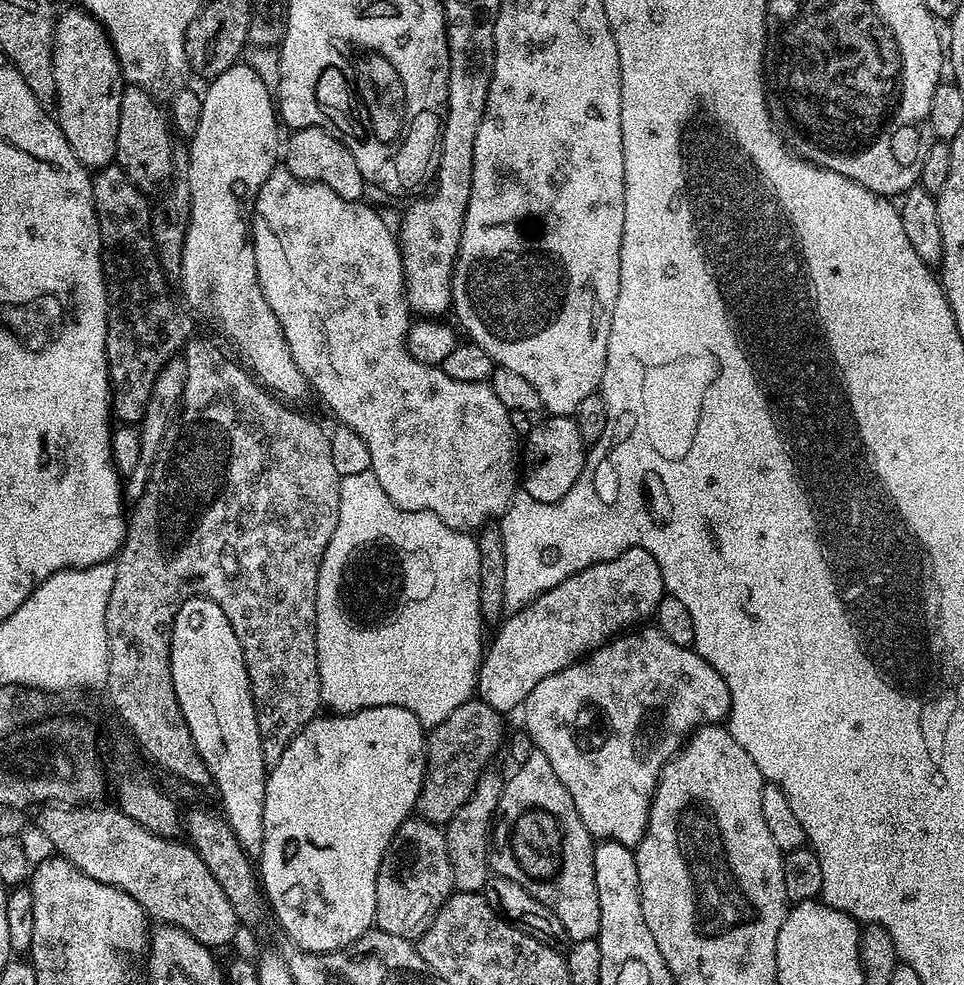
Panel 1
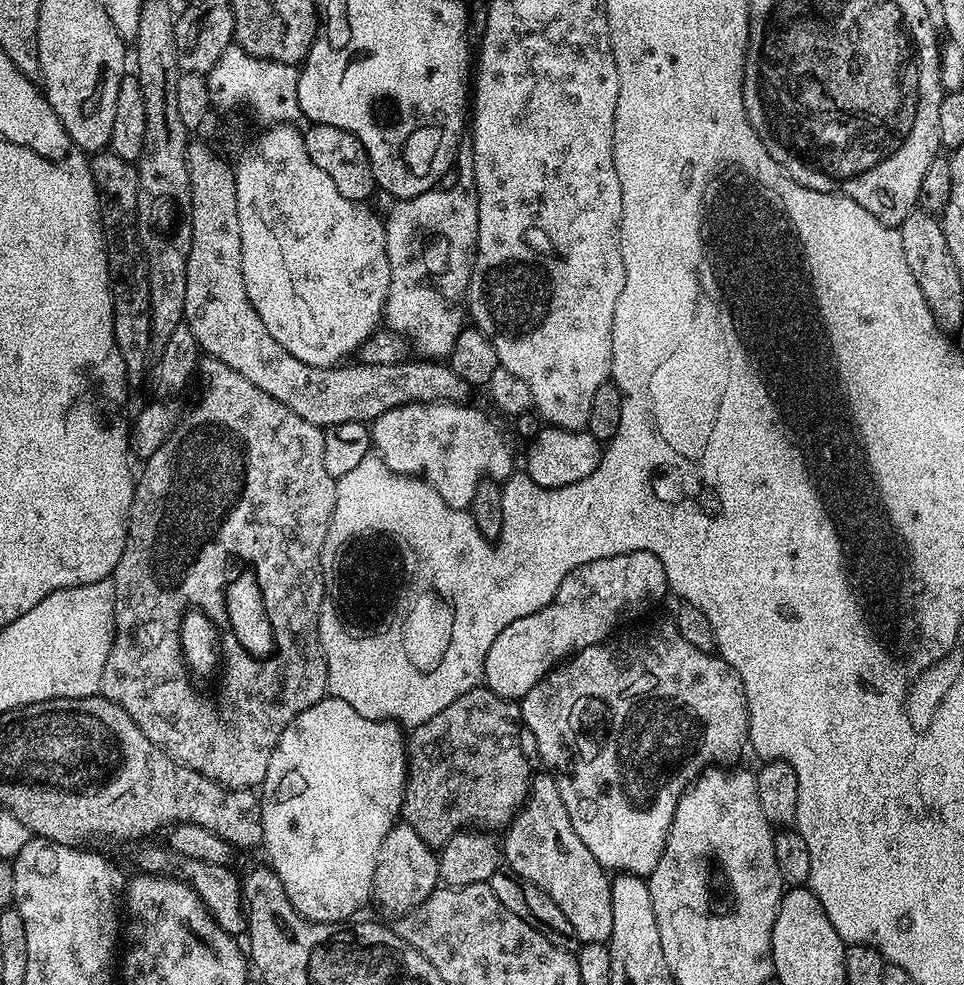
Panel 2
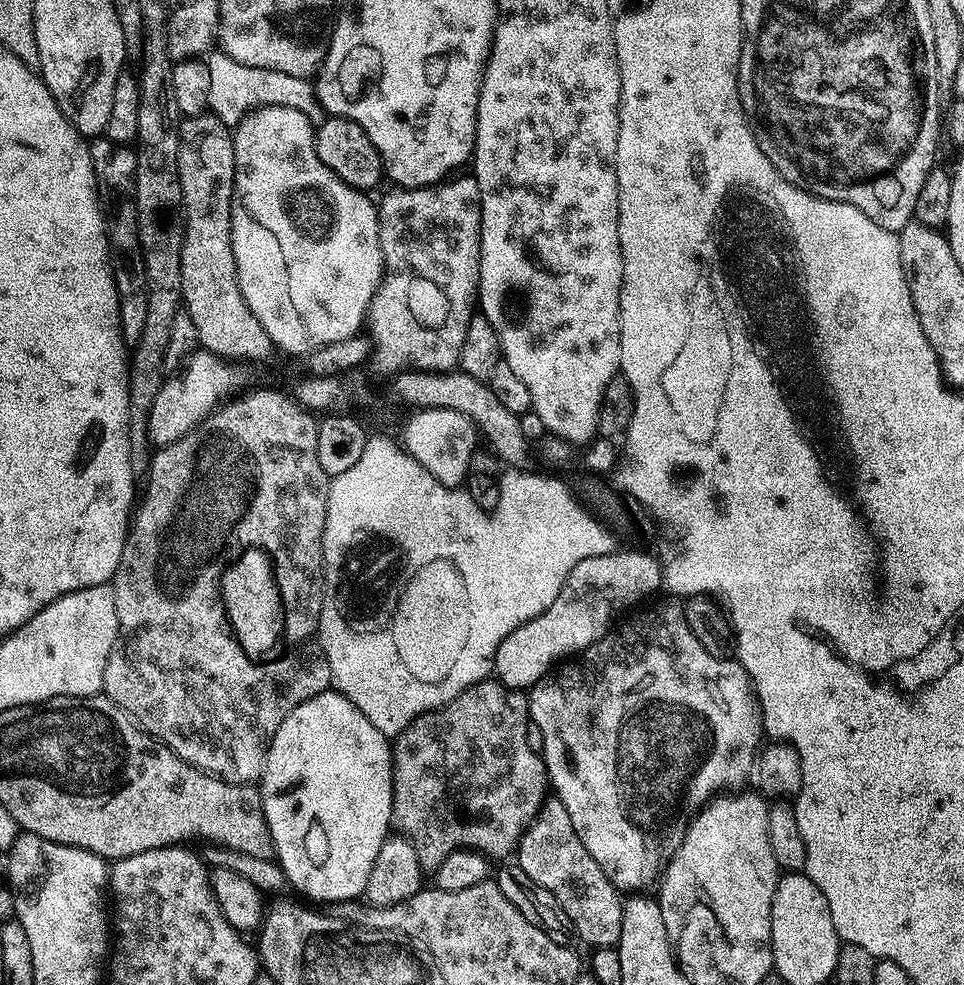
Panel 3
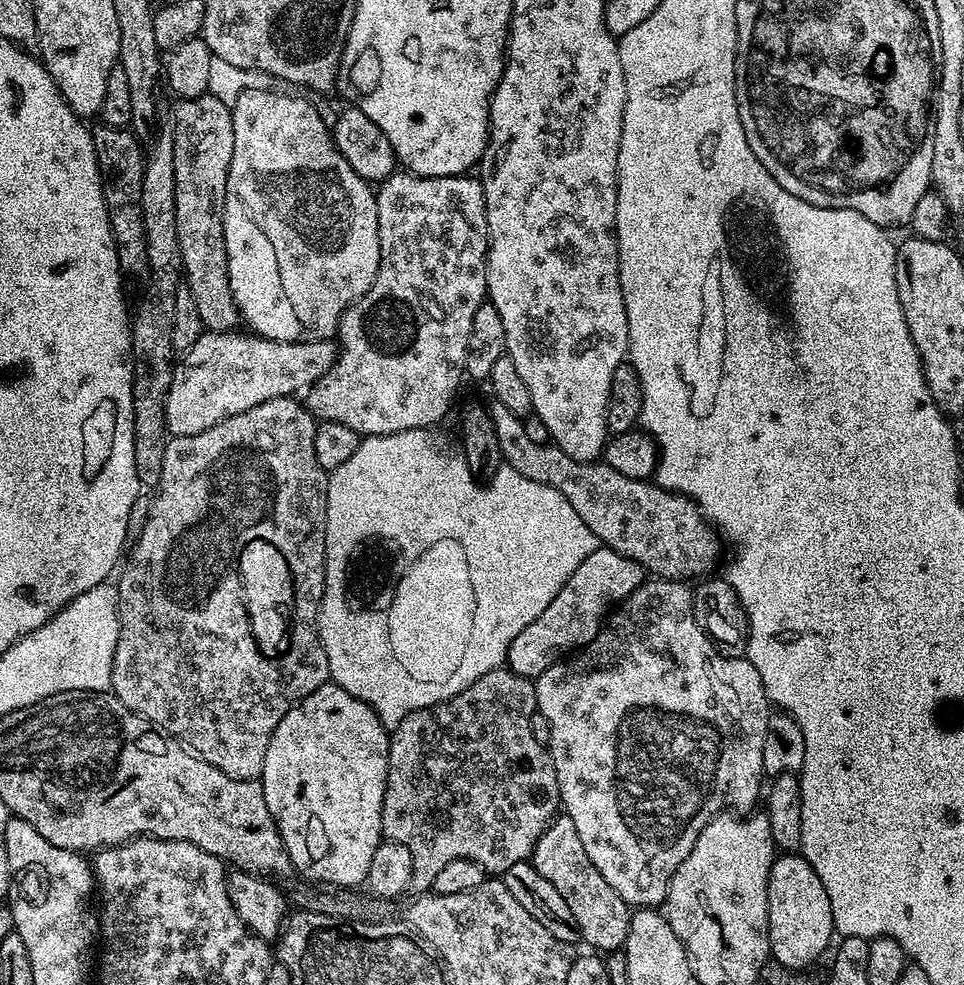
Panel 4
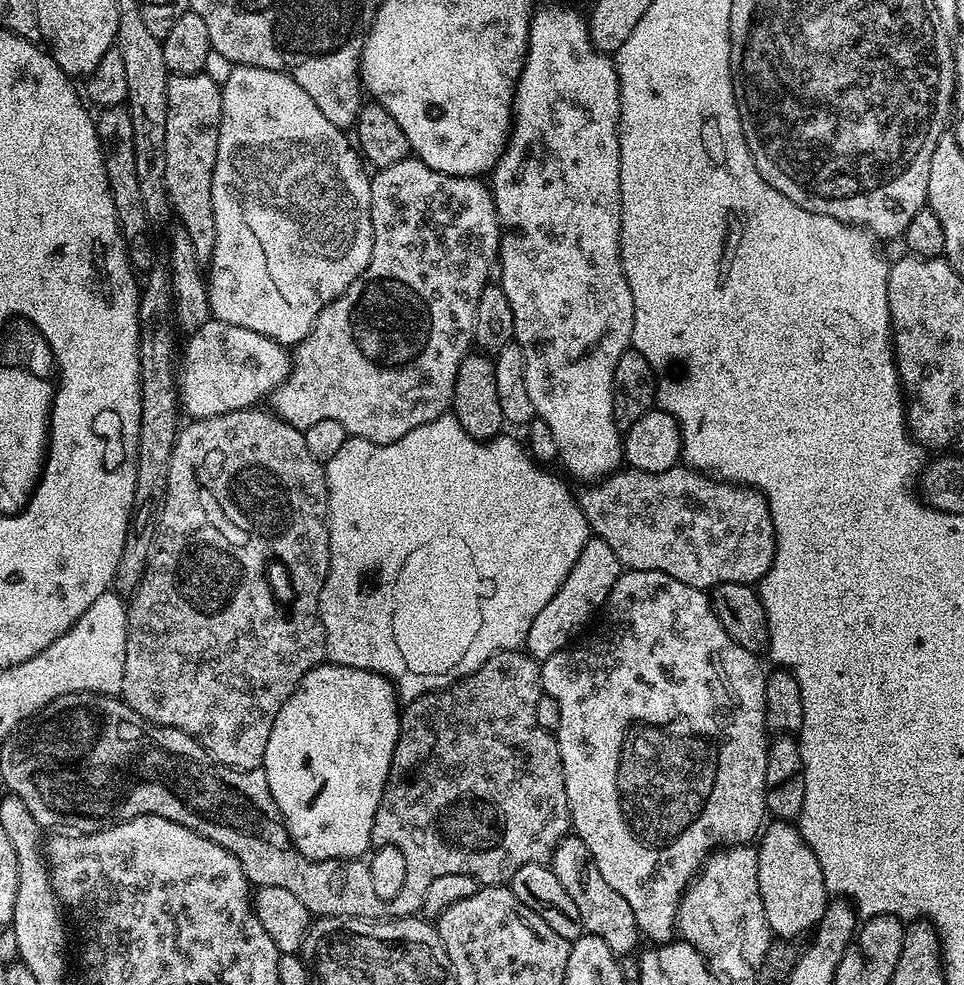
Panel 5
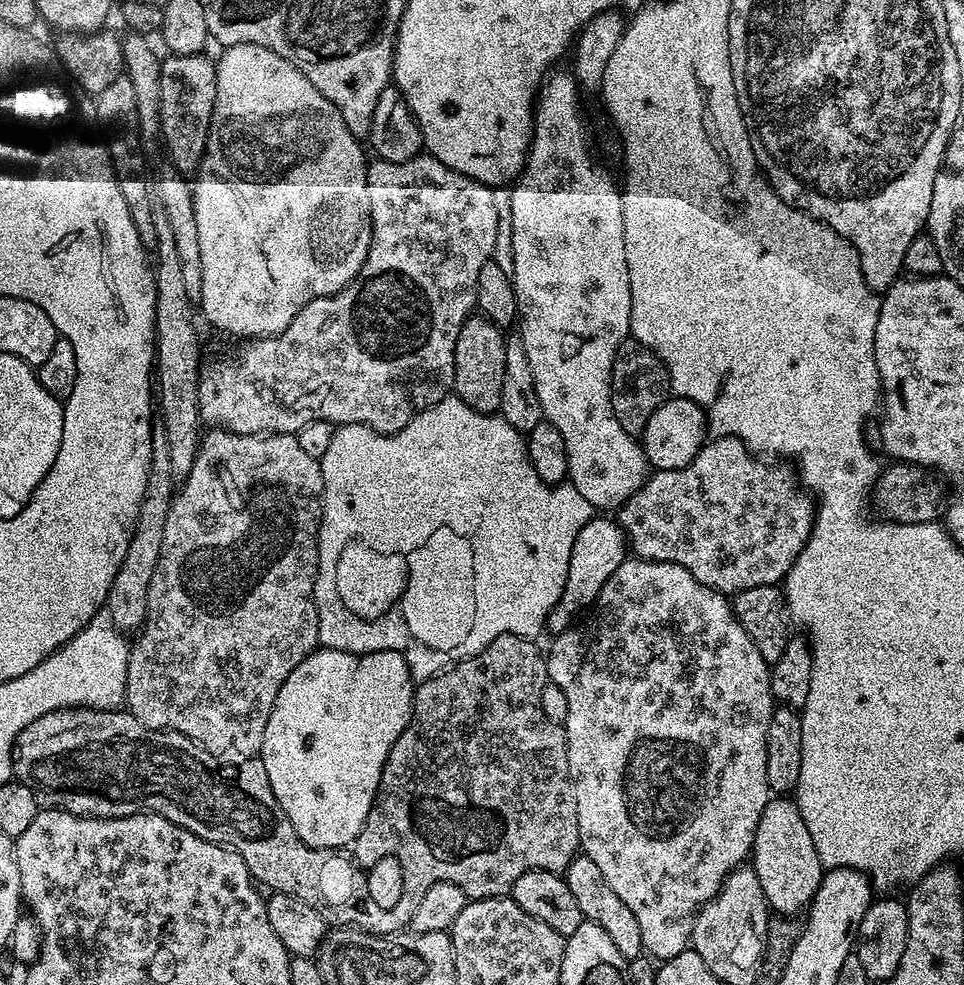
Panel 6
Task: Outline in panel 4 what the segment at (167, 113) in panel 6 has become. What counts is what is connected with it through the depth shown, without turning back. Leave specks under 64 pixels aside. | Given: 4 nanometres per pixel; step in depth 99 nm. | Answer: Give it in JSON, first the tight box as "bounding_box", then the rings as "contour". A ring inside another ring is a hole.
{"bounding_box":[170,92,242,332],"contour":[[[209,92],[198,99],[179,99],[176,104],[170,131],[174,142],[174,214],[178,222],[182,280],[190,294],[194,294],[194,306],[198,306],[198,315],[202,318],[205,329],[209,332],[231,332],[242,320],[240,313],[236,311],[234,294],[230,290],[224,241],[226,178],[234,148],[232,110],[228,104]]]}

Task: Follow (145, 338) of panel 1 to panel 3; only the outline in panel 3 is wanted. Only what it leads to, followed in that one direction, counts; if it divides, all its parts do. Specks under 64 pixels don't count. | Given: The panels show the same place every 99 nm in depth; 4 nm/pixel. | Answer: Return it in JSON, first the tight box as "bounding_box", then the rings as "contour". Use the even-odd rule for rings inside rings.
{"bounding_box":[88,134,148,346],"contour":[[[101,134],[88,144],[90,158],[94,166],[96,191],[102,201],[103,211],[106,213],[108,227],[108,251],[112,262],[112,277],[116,283],[118,306],[120,307],[120,333],[124,336],[125,345],[135,346],[142,338],[142,326],[146,326],[146,302],[148,301],[148,279],[144,269],[144,255],[140,249],[140,230],[136,226],[136,171],[138,158],[135,147],[119,144],[109,140],[107,135]]]}

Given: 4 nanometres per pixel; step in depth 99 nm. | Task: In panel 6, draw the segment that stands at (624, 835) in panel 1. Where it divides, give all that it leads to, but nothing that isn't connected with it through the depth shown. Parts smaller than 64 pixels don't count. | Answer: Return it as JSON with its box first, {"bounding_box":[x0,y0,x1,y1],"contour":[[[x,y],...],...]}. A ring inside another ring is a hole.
{"bounding_box":[546,558,774,962],"contour":[[[625,558],[606,579],[591,608],[553,640],[556,641],[552,649],[546,652],[548,680],[562,686],[562,694],[566,694],[566,703],[570,705],[562,727],[568,739],[570,778],[578,802],[580,847],[583,855],[590,857],[598,870],[602,870],[610,890],[614,890],[614,894],[630,906],[634,918],[638,918],[644,952],[656,962],[669,960],[689,951],[700,909],[720,893],[724,879],[752,855],[758,818],[762,818],[762,810],[770,799],[766,778],[766,730],[770,730],[774,707],[770,666],[762,654],[758,654],[758,646],[750,642],[750,634],[742,630],[742,622],[738,622],[732,613],[732,605],[725,593],[698,582],[698,578],[682,566],[657,560]]]}

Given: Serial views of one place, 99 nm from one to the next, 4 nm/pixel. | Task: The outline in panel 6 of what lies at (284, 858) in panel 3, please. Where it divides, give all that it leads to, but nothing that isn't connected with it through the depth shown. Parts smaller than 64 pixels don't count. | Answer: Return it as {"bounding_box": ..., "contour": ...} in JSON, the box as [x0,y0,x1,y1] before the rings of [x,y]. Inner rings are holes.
{"bounding_box":[258,646,413,849],"contour":[[[320,646],[305,660],[298,662],[298,666],[294,666],[294,670],[290,670],[286,682],[282,682],[282,690],[278,690],[278,698],[274,702],[272,713],[266,722],[266,734],[258,756],[266,766],[266,778],[270,778],[270,786],[274,790],[274,798],[278,798],[278,806],[282,806],[282,810],[286,814],[286,818],[290,818],[298,838],[302,838],[302,842],[306,842],[309,848],[347,849],[362,830],[362,826],[366,822],[366,814],[370,814],[370,806],[376,797],[378,782],[382,778],[384,763],[390,754],[392,744],[398,742],[402,730],[406,730],[412,717],[413,691],[412,671],[408,669],[404,655],[394,650],[362,652],[357,655],[355,652],[343,652]]]}

